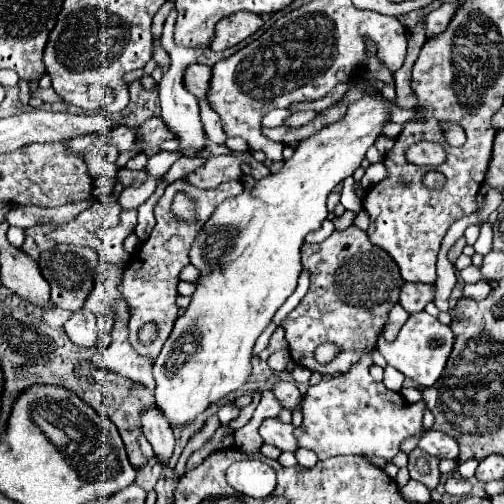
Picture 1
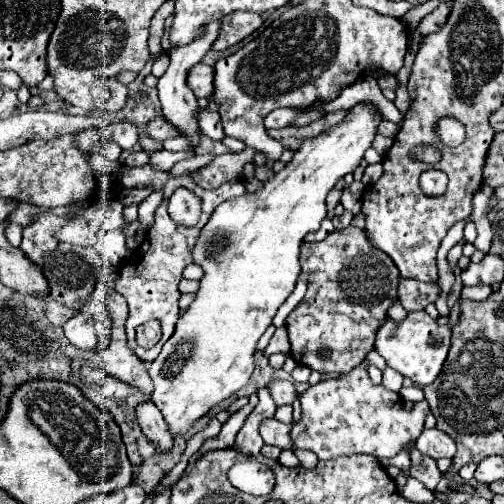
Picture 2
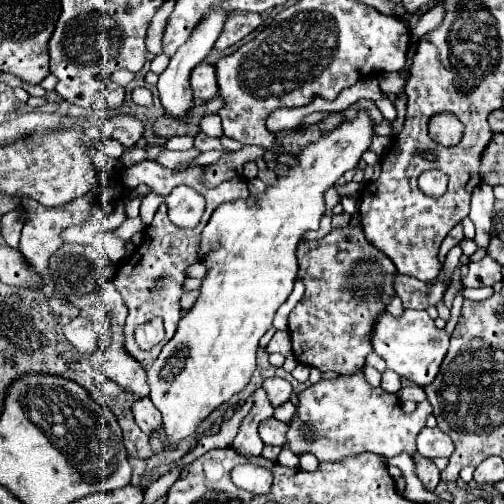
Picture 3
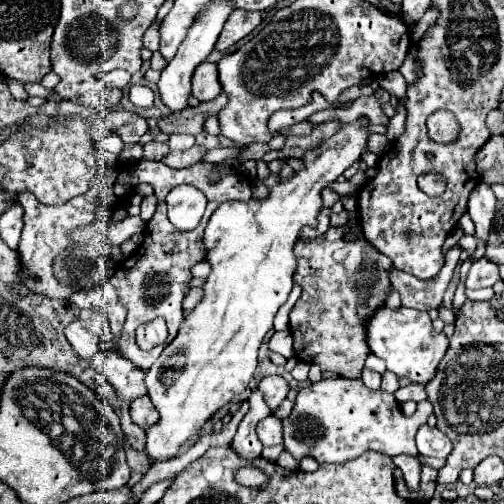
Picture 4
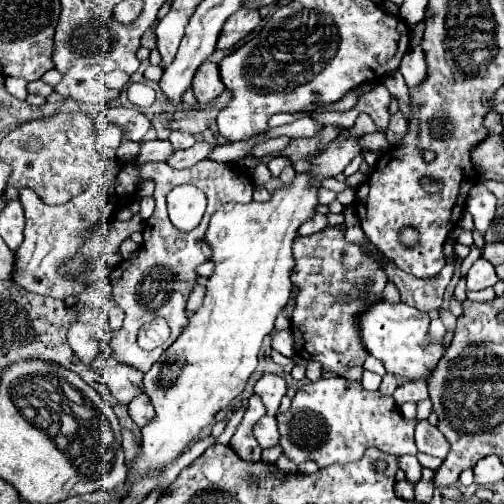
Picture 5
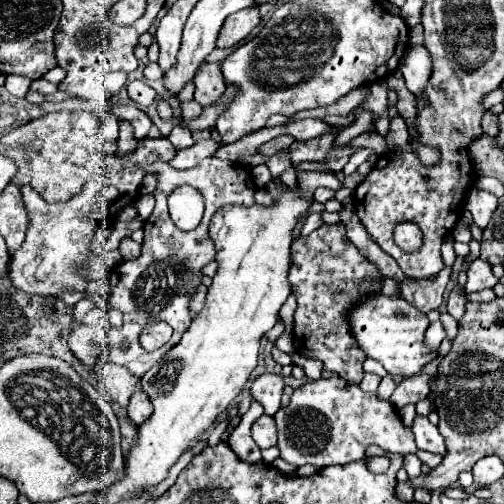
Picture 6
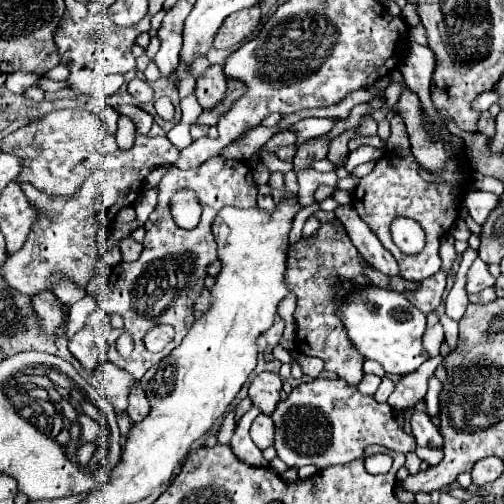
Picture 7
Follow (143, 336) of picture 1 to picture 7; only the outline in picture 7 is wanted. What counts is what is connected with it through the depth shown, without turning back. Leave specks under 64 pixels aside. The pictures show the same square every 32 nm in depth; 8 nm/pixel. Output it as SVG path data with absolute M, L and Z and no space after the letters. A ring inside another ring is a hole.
M156 326L144 336L144 344L146 344L146 348L150 352L160 352L170 344L172 336L174 336L174 328L172 326Z

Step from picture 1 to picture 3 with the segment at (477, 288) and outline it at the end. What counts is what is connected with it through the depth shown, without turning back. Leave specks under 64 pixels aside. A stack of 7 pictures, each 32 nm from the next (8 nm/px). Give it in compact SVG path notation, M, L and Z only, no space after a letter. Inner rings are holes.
M464 288L464 298L470 300L486 300L494 294L492 288Z

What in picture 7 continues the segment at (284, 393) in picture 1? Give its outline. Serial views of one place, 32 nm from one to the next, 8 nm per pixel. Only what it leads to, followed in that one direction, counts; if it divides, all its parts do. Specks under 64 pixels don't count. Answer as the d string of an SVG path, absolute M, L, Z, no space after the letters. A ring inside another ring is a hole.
M260 372L254 376L250 384L250 400L256 408L260 408L264 414L272 414L272 408L280 400L282 390L282 378L272 372Z

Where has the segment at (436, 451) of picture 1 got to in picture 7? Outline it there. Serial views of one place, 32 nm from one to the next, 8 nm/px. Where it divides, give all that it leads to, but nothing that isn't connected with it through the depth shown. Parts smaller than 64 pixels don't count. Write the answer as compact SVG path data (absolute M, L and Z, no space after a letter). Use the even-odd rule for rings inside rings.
M412 410L410 414L410 426L412 426L412 434L416 436L418 446L442 446L442 436L438 432L438 428L430 422L430 418L420 412L420 410Z

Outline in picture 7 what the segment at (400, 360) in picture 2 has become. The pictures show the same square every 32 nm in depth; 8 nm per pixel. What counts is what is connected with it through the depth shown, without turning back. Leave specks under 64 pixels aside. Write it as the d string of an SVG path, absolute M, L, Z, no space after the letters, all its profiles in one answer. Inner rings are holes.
M342 280L334 298L336 316L342 320L352 346L364 358L380 362L386 372L398 376L418 370L418 366L428 360L428 354L422 348L426 314L422 314L404 294L390 292L380 286L360 286L350 280Z

